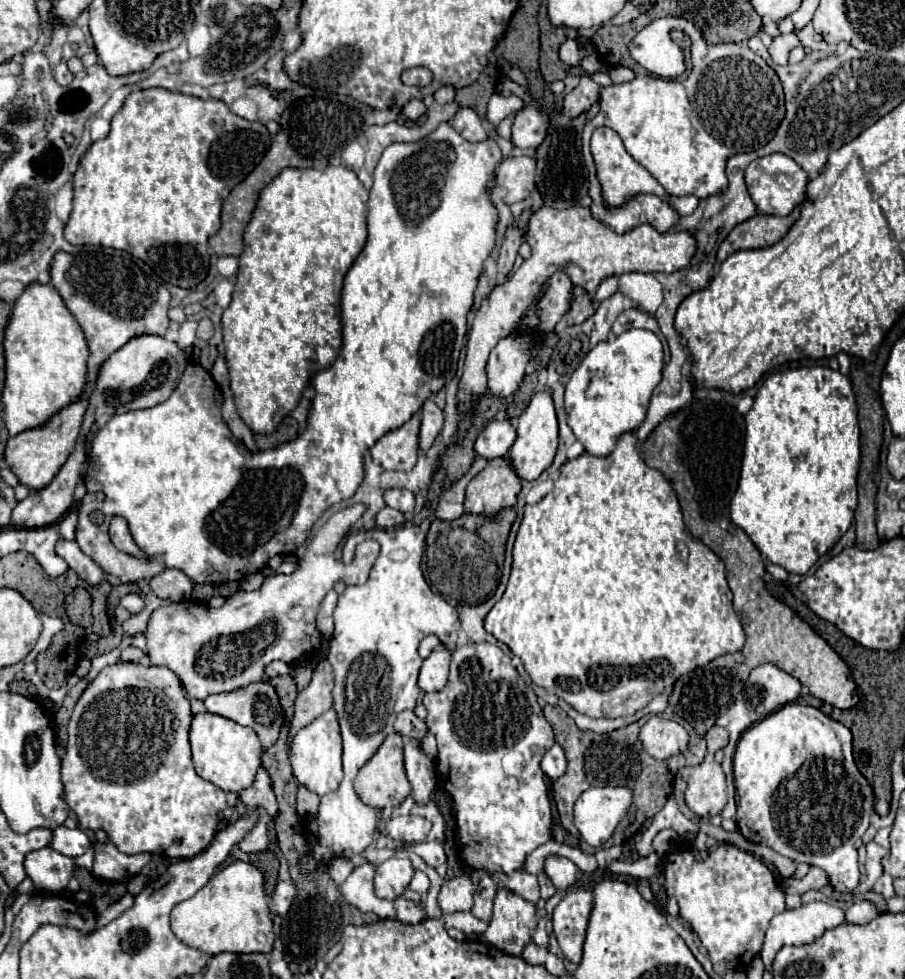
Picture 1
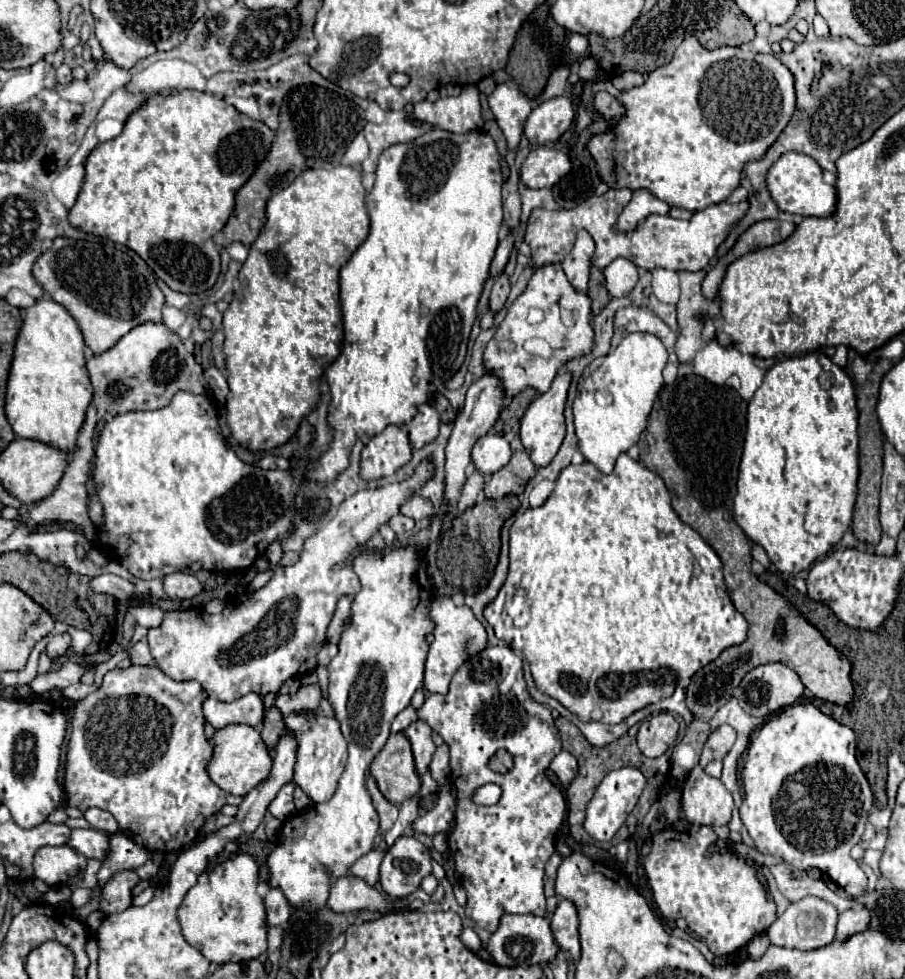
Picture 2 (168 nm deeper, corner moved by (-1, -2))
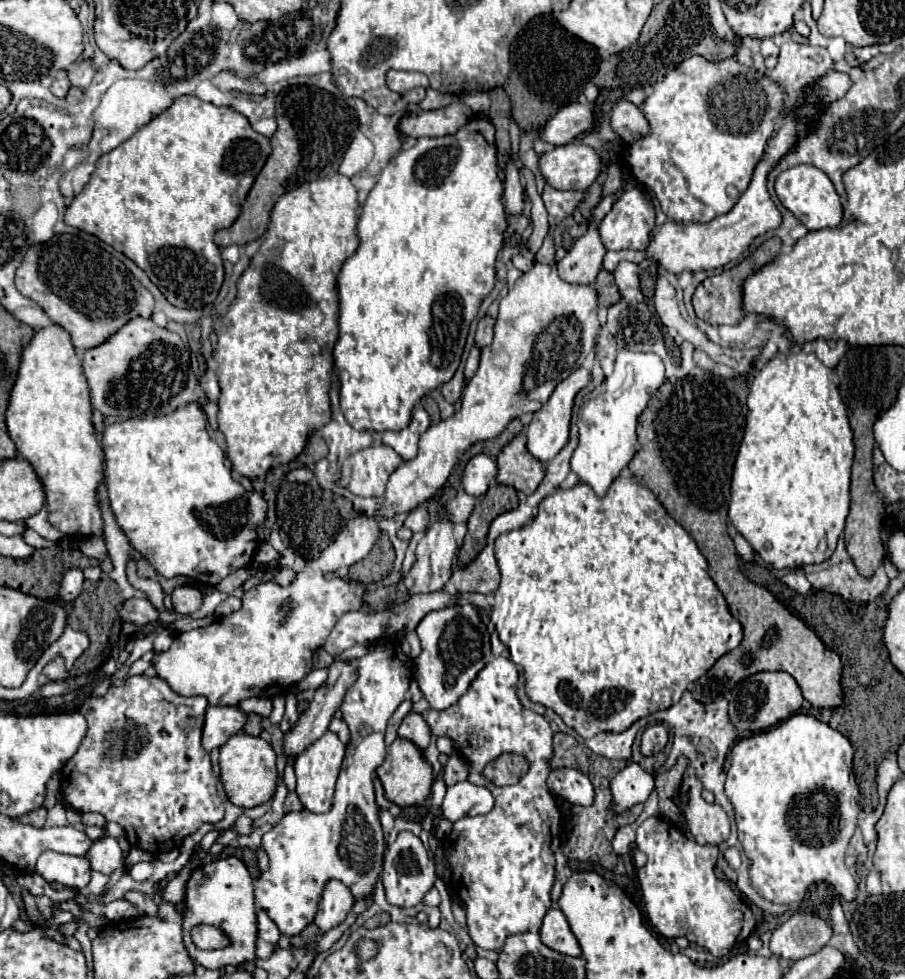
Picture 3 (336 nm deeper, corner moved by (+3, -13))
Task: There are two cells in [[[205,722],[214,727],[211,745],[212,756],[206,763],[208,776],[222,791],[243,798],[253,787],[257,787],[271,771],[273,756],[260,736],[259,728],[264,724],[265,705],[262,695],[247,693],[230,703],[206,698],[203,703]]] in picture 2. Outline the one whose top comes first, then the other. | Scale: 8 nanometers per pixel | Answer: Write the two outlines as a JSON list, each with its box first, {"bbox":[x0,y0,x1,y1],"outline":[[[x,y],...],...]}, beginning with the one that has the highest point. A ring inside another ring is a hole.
[{"bbox":[203,692,265,729],"outline":[[[253,692],[230,703],[206,698],[203,714],[205,722],[210,723],[214,729],[231,724],[246,724],[259,729],[264,724],[265,705],[262,695]]]},{"bbox":[206,724,273,798],"outline":[[[231,724],[215,729],[213,736],[212,756],[206,763],[208,776],[222,791],[243,798],[270,773],[273,763],[271,750],[263,743],[259,729],[246,724]]]}]

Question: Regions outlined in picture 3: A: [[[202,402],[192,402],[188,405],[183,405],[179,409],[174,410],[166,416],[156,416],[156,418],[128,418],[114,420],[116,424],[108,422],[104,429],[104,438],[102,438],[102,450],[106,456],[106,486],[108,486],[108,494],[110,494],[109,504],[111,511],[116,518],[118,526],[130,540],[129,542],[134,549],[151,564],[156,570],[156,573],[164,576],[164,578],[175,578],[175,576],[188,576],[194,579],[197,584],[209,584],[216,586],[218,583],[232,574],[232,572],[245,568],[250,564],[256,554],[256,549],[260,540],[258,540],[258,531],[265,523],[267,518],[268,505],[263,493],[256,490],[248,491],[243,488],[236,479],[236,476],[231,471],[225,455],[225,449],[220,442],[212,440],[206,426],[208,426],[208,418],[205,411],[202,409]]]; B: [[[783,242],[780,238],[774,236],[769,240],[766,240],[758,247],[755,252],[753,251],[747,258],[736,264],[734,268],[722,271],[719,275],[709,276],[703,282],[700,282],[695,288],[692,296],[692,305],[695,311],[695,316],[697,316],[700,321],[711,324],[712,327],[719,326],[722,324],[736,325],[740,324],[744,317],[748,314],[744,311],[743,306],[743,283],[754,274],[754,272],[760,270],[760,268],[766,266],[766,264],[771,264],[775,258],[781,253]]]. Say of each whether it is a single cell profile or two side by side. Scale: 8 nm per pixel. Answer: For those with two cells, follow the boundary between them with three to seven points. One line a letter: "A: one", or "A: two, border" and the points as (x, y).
A: one
B: one

